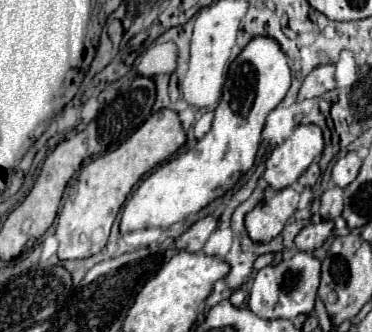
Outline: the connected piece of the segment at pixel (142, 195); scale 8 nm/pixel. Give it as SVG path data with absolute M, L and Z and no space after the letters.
M268 35L254 37L232 61L222 101L214 111L212 129L196 143L196 153L182 153L160 165L140 183L124 207L120 231L128 233L144 227L170 227L228 191L254 165L264 121L286 97L290 79L288 55L282 51L280 43Z

